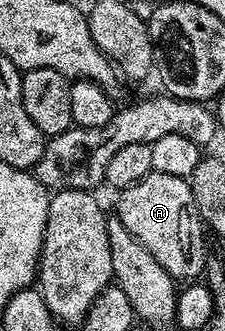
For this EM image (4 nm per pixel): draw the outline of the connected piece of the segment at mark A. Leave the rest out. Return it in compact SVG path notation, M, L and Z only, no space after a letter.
M149 171L147 175L140 177L140 181L121 188L119 195L122 196L118 199L116 218L122 222L124 229L128 229L128 233L132 233L132 237L136 237L136 241L140 241L140 245L144 245L144 249L148 249L148 253L152 253L152 257L156 257L156 261L164 265L164 269L174 280L197 280L205 269L208 246L202 240L204 224L199 216L196 201L192 197L189 179L172 177L172 173Z

